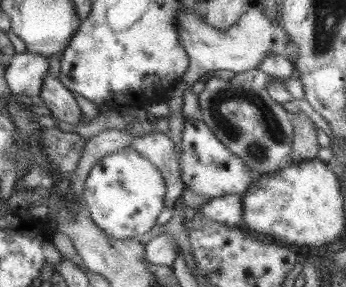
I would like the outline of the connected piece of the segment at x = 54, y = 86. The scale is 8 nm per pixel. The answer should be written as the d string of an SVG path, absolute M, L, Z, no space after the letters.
M45 75L39 94L39 100L51 110L53 116L63 122L79 123L81 109L73 97L72 92L65 85L50 75Z

